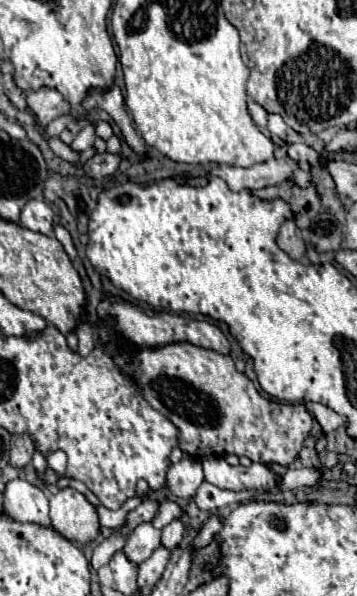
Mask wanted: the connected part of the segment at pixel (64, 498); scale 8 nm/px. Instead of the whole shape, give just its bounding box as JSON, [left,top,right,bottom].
[49,489,99,543]

